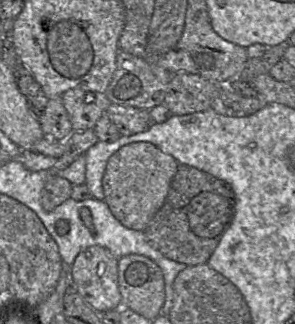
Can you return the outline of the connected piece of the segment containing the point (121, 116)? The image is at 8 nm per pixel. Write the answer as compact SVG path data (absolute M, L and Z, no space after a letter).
M108 103L105 116L117 126L121 136L132 136L147 131L153 124L149 111Z

